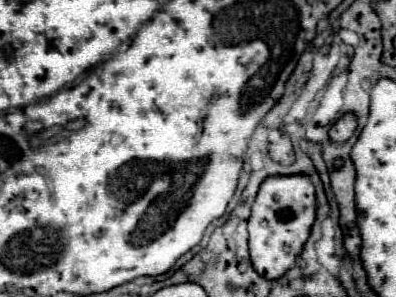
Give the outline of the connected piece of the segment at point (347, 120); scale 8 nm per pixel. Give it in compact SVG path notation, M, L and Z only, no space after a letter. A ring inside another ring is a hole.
M348 113L348 115L344 115L342 119L338 119L332 125L332 129L330 129L330 141L344 143L344 141L348 141L352 137L354 129L356 129L356 117L352 113Z

